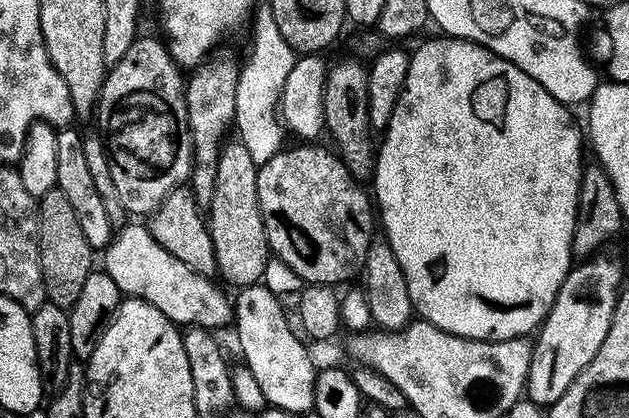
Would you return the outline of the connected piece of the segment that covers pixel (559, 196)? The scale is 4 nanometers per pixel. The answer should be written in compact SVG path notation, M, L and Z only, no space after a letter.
M439 37L411 51L410 72L406 72L398 104L394 104L394 112L383 131L384 143L381 146L379 143L376 150L374 202L378 207L378 222L382 234L384 230L383 237L390 248L394 248L394 256L398 256L398 264L402 264L406 288L410 288L413 311L423 321L463 338L477 338L487 342L522 338L531 335L544 321L557 298L558 288L565 282L572 267L573 232L584 167L582 134L581 131L579 134L574 124L569 107L554 100L554 96L550 96L550 92L546 92L546 88L542 88L534 76L526 76L522 68L510 64L510 60L490 52L490 48L482 44L468 42L464 38Z

